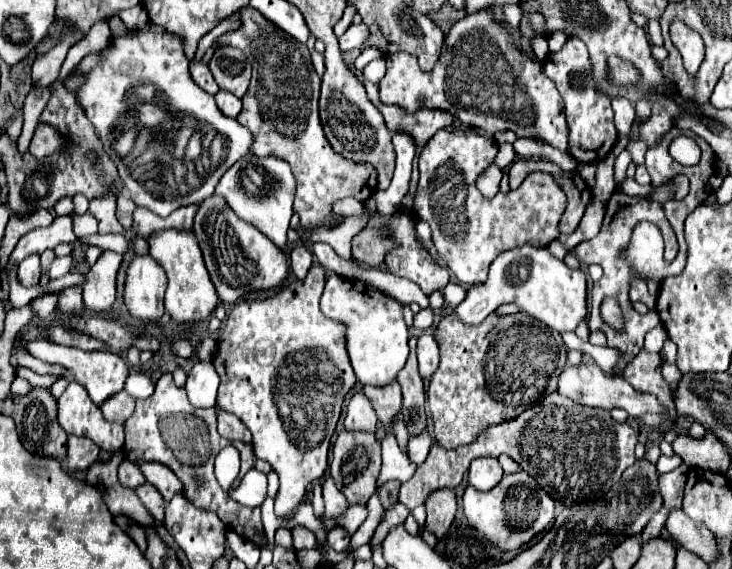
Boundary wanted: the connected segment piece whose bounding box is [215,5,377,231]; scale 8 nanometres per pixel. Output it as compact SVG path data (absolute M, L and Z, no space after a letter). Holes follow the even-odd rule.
M251 5L239 9L239 19L239 29L221 35L215 43L215 49L227 45L241 49L253 65L251 87L243 95L243 109L237 121L253 133L253 155L279 157L291 165L297 179L295 211L301 215L301 227L311 231L331 219L335 201L345 197L369 199L377 189L377 171L369 163L345 159L329 145L317 109L321 79L311 65L309 49L283 33L267 17L261 17ZM367 185L369 191L363 191Z

